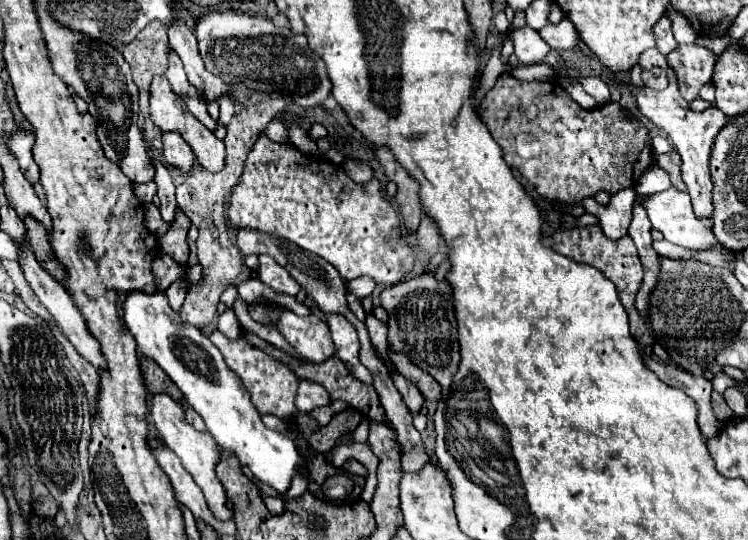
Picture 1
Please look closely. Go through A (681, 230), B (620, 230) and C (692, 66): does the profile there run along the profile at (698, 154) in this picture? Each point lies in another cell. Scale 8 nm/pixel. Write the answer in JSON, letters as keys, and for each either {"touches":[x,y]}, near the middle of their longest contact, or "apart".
{"A":{"touches":[693,209]},"B":"apart","C":{"touches":[678,85]}}

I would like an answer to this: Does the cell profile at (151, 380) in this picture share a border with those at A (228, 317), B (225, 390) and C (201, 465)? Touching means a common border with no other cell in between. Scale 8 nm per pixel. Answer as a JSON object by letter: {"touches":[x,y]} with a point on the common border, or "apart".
{"A":"apart","B":{"touches":[165,373]},"C":{"touches":[167,394]}}

